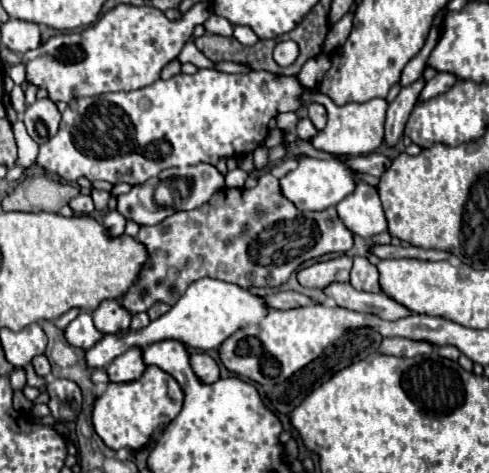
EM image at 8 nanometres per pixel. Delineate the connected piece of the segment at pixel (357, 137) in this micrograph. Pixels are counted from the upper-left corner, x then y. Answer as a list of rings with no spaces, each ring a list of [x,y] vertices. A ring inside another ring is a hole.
[[[303,90],[303,98],[311,102],[321,102],[327,108],[327,126],[323,132],[317,132],[315,138],[309,142],[323,152],[329,154],[343,154],[343,156],[361,156],[377,150],[385,142],[385,112],[387,112],[387,102],[383,98],[375,98],[363,104],[345,104],[345,106],[335,106],[329,96],[317,92],[317,90]]]

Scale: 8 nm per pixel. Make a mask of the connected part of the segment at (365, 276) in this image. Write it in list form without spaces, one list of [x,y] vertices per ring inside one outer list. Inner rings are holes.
[[[355,256],[353,258],[353,270],[351,270],[351,284],[357,290],[365,292],[379,292],[379,274],[373,264],[369,264],[367,258]]]

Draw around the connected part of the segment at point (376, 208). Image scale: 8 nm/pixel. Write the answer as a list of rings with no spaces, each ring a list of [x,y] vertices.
[[[357,180],[355,190],[337,204],[337,212],[343,224],[361,238],[369,240],[371,236],[387,230],[387,218],[381,208],[379,194],[375,186],[367,182]]]

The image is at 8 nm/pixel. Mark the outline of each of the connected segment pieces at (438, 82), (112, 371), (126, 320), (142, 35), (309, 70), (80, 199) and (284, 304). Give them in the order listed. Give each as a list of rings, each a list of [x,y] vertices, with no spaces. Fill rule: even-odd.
[[[447,72],[435,74],[435,76],[425,84],[425,88],[419,92],[417,102],[427,102],[427,100],[431,100],[431,98],[435,98],[435,96],[439,96],[439,94],[449,92],[455,82],[457,82],[455,76],[451,76],[451,74],[447,74]]]
[[[129,348],[107,366],[107,372],[111,382],[131,382],[131,380],[139,380],[145,368],[147,366],[143,362],[143,350]]]
[[[121,298],[103,300],[93,310],[93,322],[95,322],[95,328],[101,330],[103,334],[121,332],[121,330],[129,328],[129,324],[131,324],[131,312],[121,304]]]
[[[209,2],[195,4],[177,22],[167,20],[165,14],[153,6],[119,4],[81,32],[57,34],[41,42],[35,50],[27,50],[21,54],[21,64],[27,70],[27,82],[45,88],[53,102],[71,102],[73,98],[117,90],[139,90],[159,80],[161,70],[175,60],[185,42],[191,40],[193,28],[209,16]]]
[[[311,58],[311,60],[307,60],[305,64],[303,64],[303,68],[301,68],[301,72],[295,76],[305,88],[317,88],[317,84],[319,84],[319,80],[323,78],[323,74],[327,72],[327,68],[331,66],[331,62],[329,62],[329,58]]]
[[[79,194],[77,198],[73,198],[69,206],[75,210],[75,214],[91,214],[95,210],[91,196],[85,196],[85,194]]]
[[[275,292],[275,294],[267,296],[265,300],[271,308],[277,308],[277,310],[289,310],[289,308],[315,304],[313,298],[309,298],[305,294],[299,294],[299,292]]]

